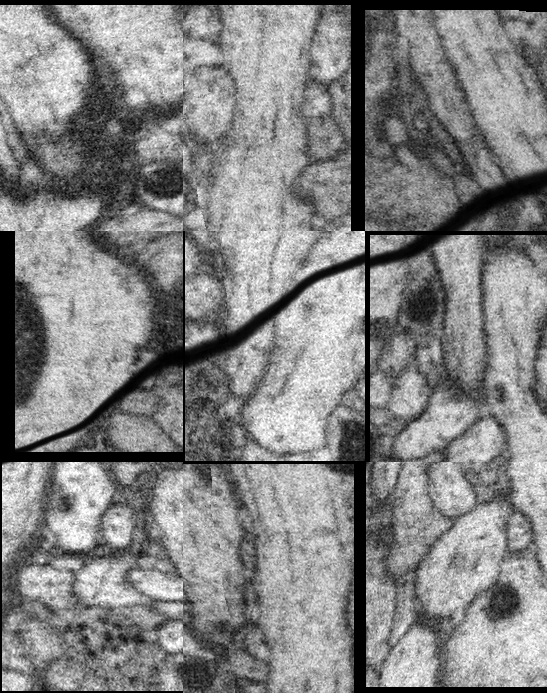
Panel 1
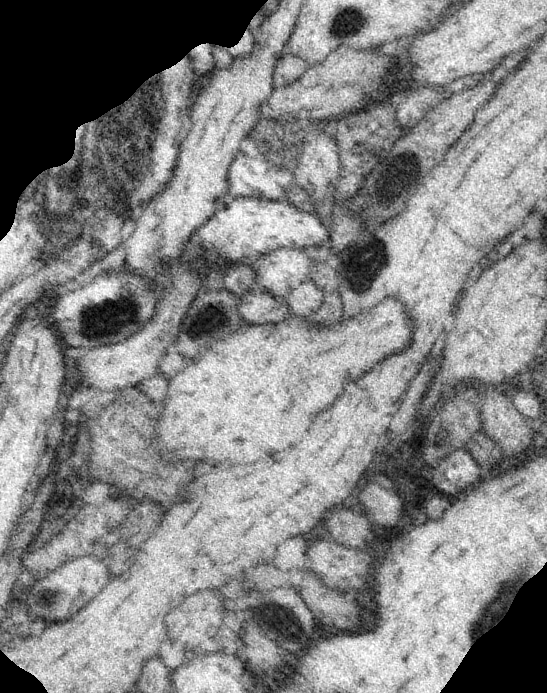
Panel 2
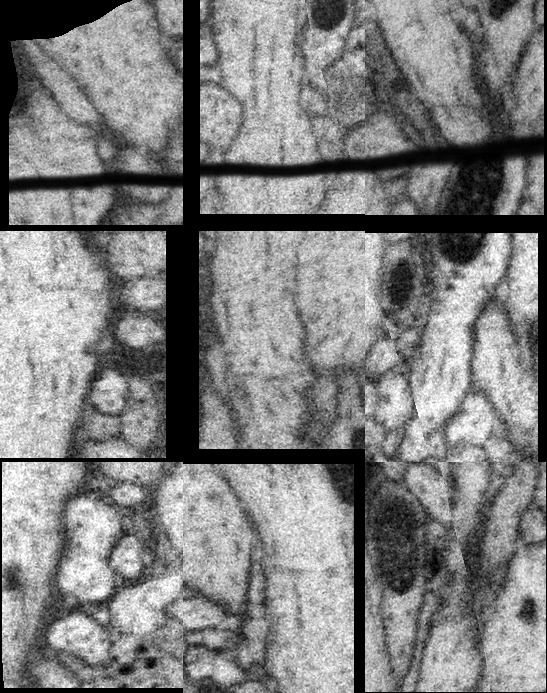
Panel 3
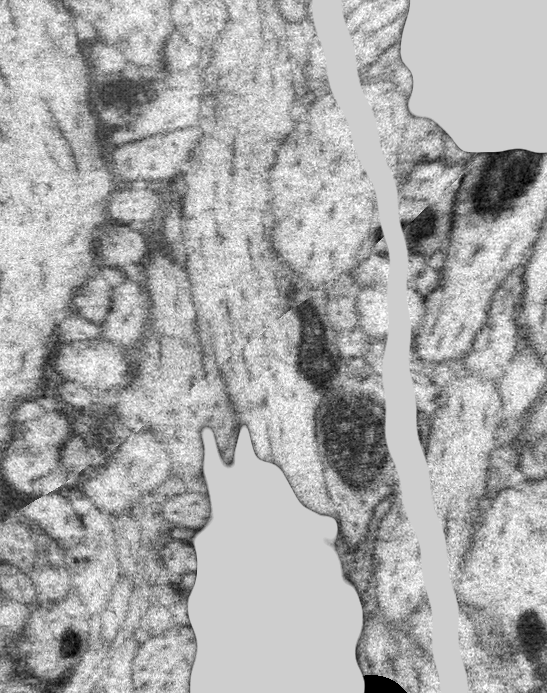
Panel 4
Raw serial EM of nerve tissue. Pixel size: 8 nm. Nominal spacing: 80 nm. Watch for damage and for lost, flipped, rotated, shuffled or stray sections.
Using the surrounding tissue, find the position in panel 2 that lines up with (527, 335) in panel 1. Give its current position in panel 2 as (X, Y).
(162, 223)

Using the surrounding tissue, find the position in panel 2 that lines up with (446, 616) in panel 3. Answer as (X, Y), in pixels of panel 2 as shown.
(395, 101)

